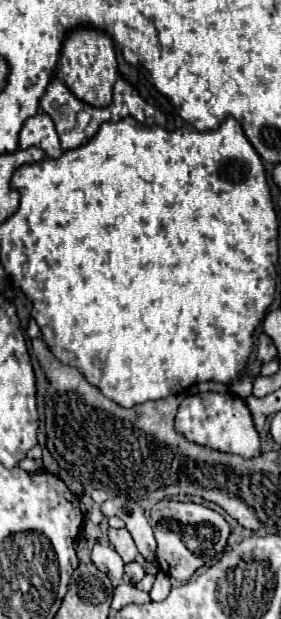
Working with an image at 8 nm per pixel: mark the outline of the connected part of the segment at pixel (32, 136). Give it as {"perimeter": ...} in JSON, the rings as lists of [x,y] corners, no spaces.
{"perimeter":[[[45,112],[27,118],[21,128],[19,148],[31,148],[31,146],[41,148],[49,158],[59,158],[63,154],[59,136],[55,132],[55,124]]]}

